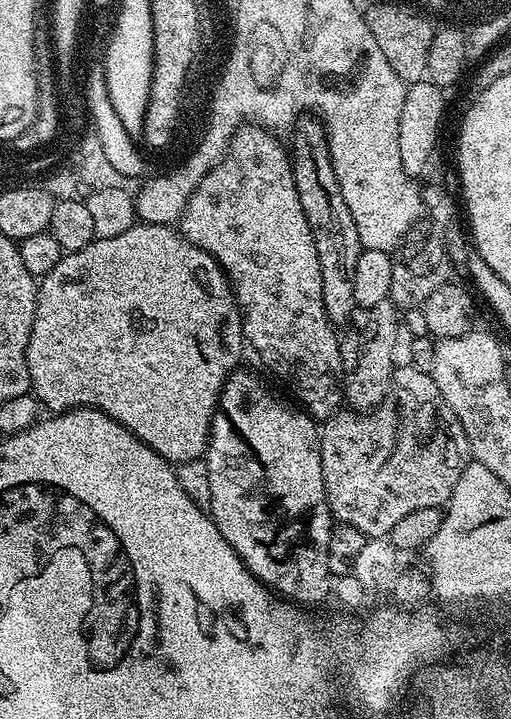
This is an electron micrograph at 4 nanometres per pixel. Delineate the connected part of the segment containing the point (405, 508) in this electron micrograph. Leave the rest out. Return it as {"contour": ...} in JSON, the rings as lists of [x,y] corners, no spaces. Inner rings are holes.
{"contour":[[[411,366],[397,368],[396,373],[392,376],[386,398],[371,412],[361,414],[355,410],[341,410],[335,416],[329,416],[320,434],[320,453],[322,454],[322,478],[326,486],[328,505],[333,517],[339,523],[354,526],[354,530],[362,530],[362,534],[369,538],[387,537],[394,530],[395,524],[401,518],[406,518],[406,514],[411,514],[414,510],[440,508],[447,505],[448,500],[454,494],[454,486],[458,486],[458,478],[462,478],[462,470],[465,464],[469,463],[470,460],[468,439],[466,438],[466,430],[462,430],[462,422],[458,422],[454,410],[450,410],[441,390],[438,390],[438,386],[435,385],[432,375]]]}

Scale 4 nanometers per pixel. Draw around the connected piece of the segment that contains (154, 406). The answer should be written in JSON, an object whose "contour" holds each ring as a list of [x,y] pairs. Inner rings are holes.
{"contour":[[[138,222],[126,234],[117,234],[114,238],[94,239],[90,246],[82,246],[82,250],[69,252],[46,274],[36,289],[36,309],[34,322],[36,325],[30,330],[30,342],[26,350],[26,362],[30,370],[30,392],[41,405],[48,400],[130,400],[130,410],[136,416],[130,422],[126,418],[117,418],[116,421],[126,430],[130,430],[146,446],[154,449],[162,459],[175,466],[185,464],[191,460],[201,459],[208,450],[208,437],[206,430],[206,400],[212,400],[219,405],[220,392],[224,383],[232,372],[237,371],[238,349],[240,349],[240,331],[236,295],[228,283],[228,275],[220,269],[220,264],[206,250],[194,246],[183,236],[174,234],[167,224],[145,224]]]}

